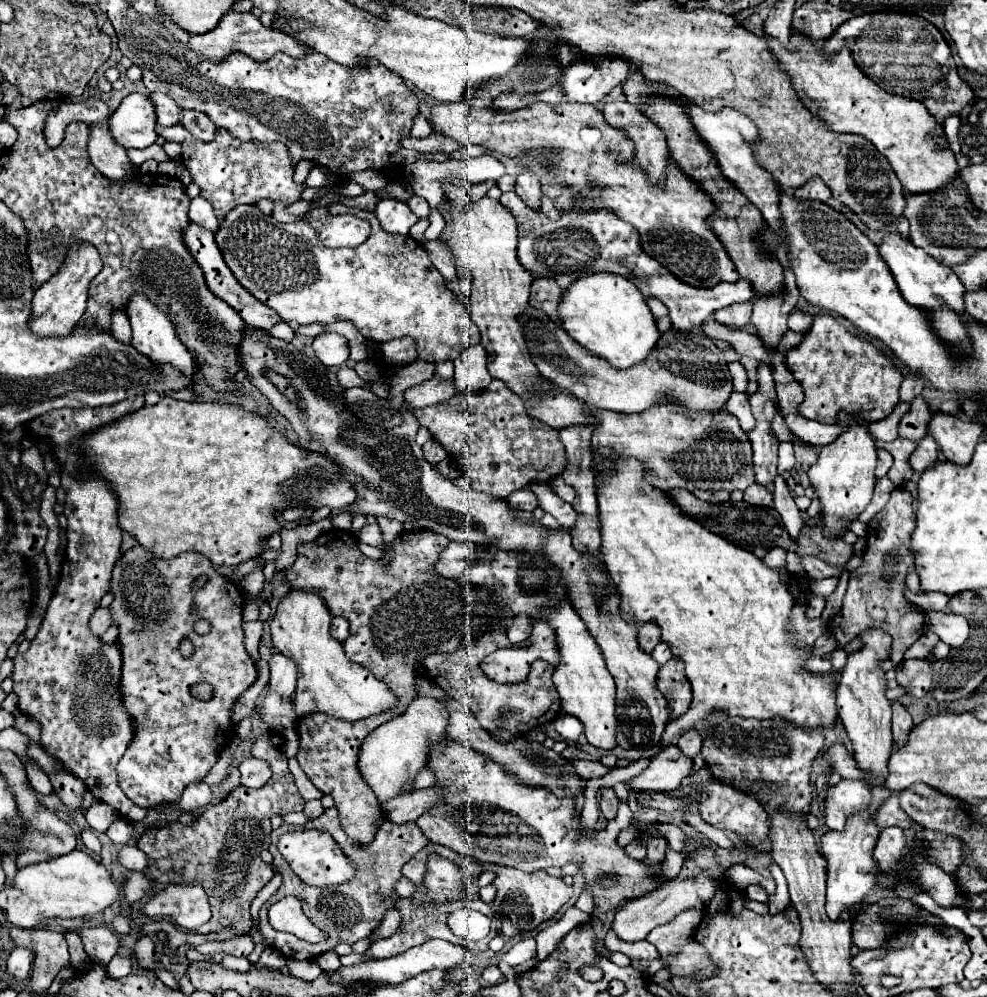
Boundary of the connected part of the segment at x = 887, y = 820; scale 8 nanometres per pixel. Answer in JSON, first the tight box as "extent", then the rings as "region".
{"extent":[875,794,913,830],"region":[[[893,794],[889,800],[885,800],[885,804],[879,808],[877,816],[875,816],[875,824],[879,828],[889,828],[889,826],[899,826],[903,830],[907,830],[913,820],[901,810],[899,806],[899,800],[897,800],[897,794]]]}

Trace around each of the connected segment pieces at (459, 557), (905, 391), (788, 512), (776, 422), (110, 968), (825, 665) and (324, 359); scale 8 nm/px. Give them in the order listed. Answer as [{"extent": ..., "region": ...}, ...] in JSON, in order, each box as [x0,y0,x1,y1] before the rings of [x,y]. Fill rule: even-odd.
[{"extent":[433,542,475,578],"region":[[[451,542],[439,556],[439,560],[433,566],[433,572],[445,576],[445,578],[457,578],[457,574],[463,574],[467,566],[471,564],[471,556],[475,554],[473,544],[455,544]]]},{"extent":[901,374,925,402],"region":[[[915,374],[905,376],[905,380],[903,380],[903,384],[901,384],[901,400],[911,402],[913,396],[921,394],[923,386],[925,386],[925,382],[923,382],[919,376],[915,376]]]},{"extent":[773,476,805,540],"region":[[[777,476],[775,478],[775,492],[773,492],[773,506],[775,510],[779,512],[781,520],[783,520],[783,526],[785,530],[789,532],[789,536],[793,540],[799,538],[803,526],[805,526],[805,520],[801,516],[801,510],[797,508],[797,504],[793,502],[793,496],[783,480],[783,476]]]},{"extent":[771,416,793,442],"region":[[[775,416],[775,418],[773,418],[771,430],[773,430],[773,434],[775,434],[779,440],[787,440],[787,442],[793,440],[793,434],[789,432],[789,428],[787,428],[787,424],[785,424],[785,420],[783,420],[781,416]]]},{"extent":[107,956,131,978],"region":[[[115,956],[109,964],[107,964],[107,974],[109,978],[123,978],[131,972],[131,960],[129,958],[121,958]]]},{"extent":[805,657,832,672],"region":[[[812,657],[806,663],[805,668],[810,672],[829,672],[832,669],[832,664],[822,658],[819,661],[815,661]]]},{"extent":[313,332,349,368],"region":[[[333,332],[317,336],[313,340],[313,350],[315,350],[317,358],[321,360],[321,364],[325,364],[327,368],[339,368],[341,364],[345,364],[349,360],[347,338],[333,334]]]}]

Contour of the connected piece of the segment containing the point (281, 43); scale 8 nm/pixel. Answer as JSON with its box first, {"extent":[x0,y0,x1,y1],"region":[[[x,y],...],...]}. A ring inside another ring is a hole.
{"extent":[189,12,307,62],"region":[[[229,12],[225,14],[225,18],[219,22],[217,28],[213,28],[209,34],[199,34],[199,36],[191,36],[189,38],[189,48],[209,60],[209,62],[223,62],[229,54],[233,52],[243,52],[243,54],[277,54],[277,52],[283,52],[294,59],[301,59],[307,54],[307,50],[289,35],[286,35],[280,31],[271,30],[271,28],[265,28],[251,12],[249,14],[239,14],[239,12]]]}

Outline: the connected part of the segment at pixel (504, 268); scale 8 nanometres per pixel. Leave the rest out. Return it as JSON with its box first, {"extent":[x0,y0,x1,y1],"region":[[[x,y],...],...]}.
{"extent":[437,196,597,430],"region":[[[487,196],[473,204],[465,214],[455,206],[455,202],[449,204],[453,222],[447,211],[447,202],[442,201],[437,206],[446,221],[442,237],[452,250],[457,274],[473,278],[473,292],[469,298],[471,320],[481,332],[481,346],[489,356],[489,374],[505,382],[507,388],[523,400],[531,418],[545,422],[555,430],[597,424],[597,418],[593,414],[587,414],[585,406],[581,406],[581,402],[573,394],[551,386],[549,380],[539,374],[527,350],[525,334],[521,330],[523,326],[517,318],[523,316],[527,310],[533,276],[517,260],[517,222],[509,218],[509,212],[497,200],[491,200]]]}

